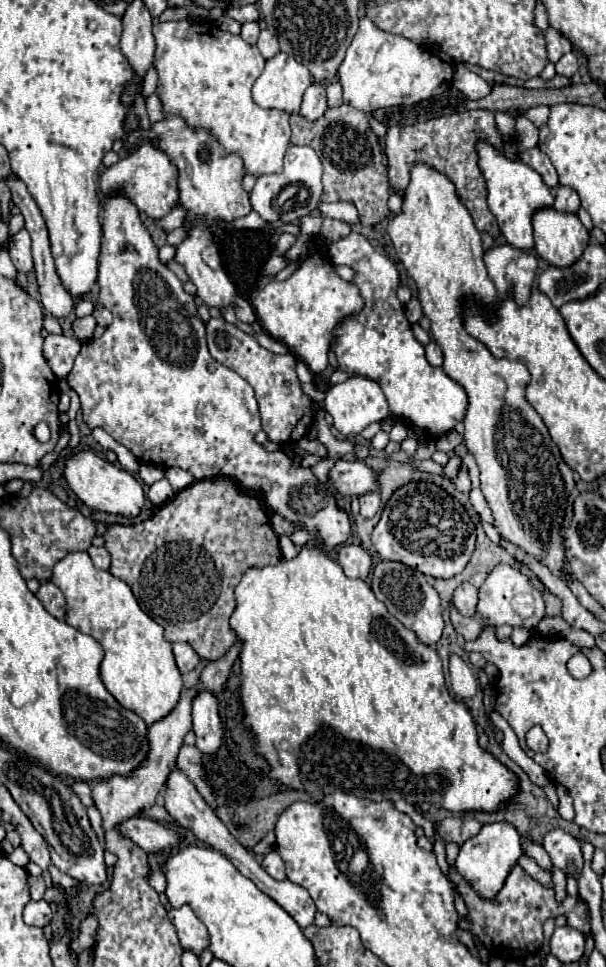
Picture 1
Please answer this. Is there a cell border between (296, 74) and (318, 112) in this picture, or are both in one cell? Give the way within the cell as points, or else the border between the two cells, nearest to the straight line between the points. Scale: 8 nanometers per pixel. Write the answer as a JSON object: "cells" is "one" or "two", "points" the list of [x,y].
{"cells":"two","points":[[299,113],[304,94],[306,93],[306,90],[313,84],[313,81]]}

